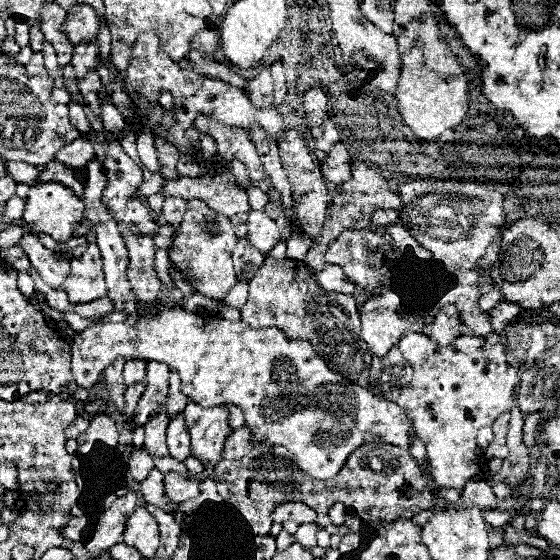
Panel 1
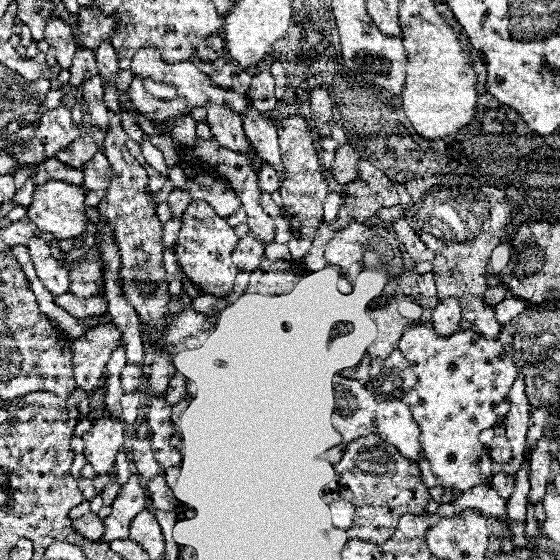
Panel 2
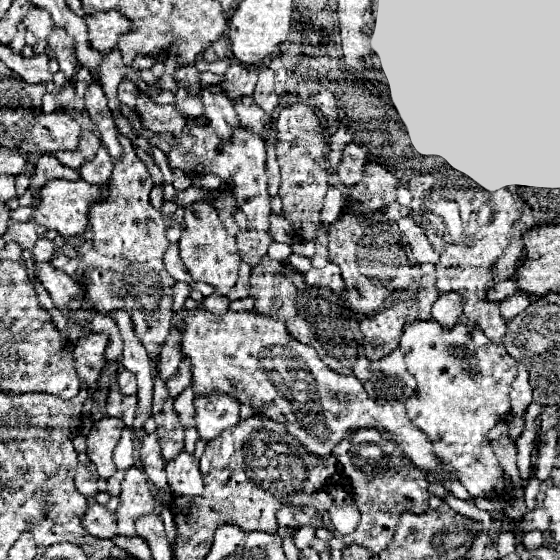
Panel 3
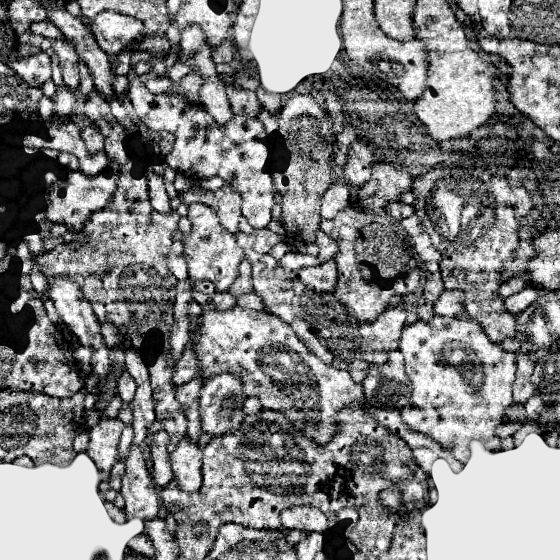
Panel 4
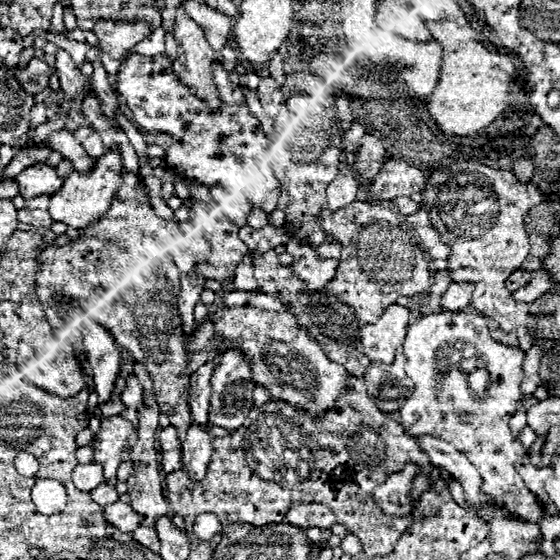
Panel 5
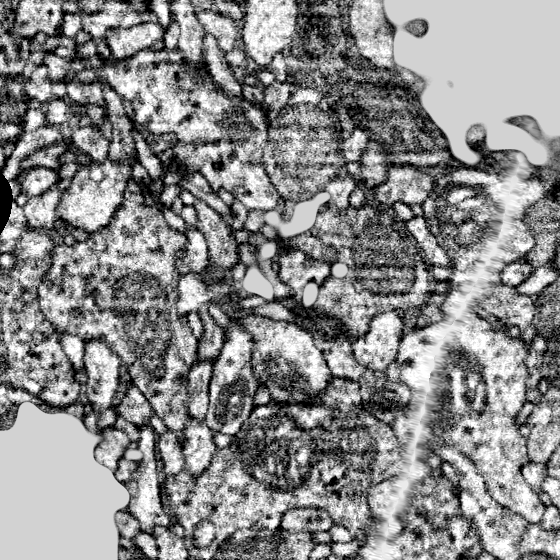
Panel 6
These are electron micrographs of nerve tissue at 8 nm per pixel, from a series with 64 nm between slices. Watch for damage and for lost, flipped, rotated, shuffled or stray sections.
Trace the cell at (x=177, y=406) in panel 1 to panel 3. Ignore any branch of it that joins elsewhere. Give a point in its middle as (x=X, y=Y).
(x=183, y=379)

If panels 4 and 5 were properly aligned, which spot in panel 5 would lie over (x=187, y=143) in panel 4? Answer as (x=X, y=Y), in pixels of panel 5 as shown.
(x=183, y=146)

